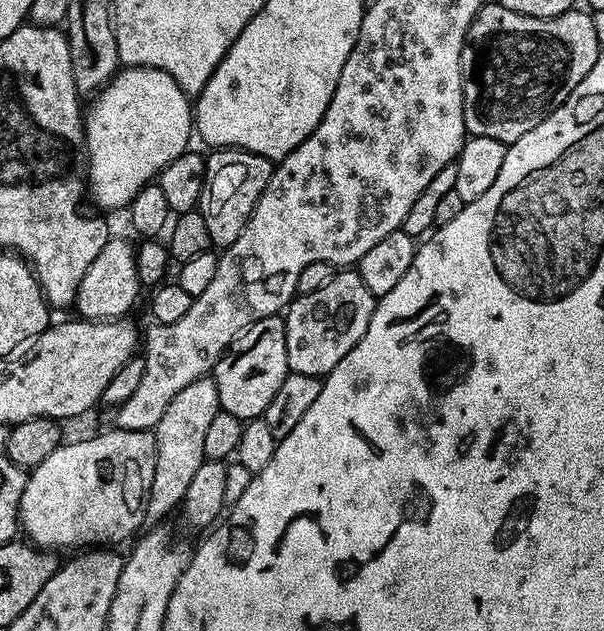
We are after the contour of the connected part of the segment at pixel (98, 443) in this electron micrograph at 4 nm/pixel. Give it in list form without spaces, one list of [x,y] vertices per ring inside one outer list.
[[[111,427],[107,433],[90,437],[87,441],[74,441],[71,445],[62,443],[43,462],[29,470],[24,495],[18,508],[21,532],[26,532],[25,536],[38,548],[51,551],[114,547],[119,544],[117,541],[129,542],[143,528],[146,519],[146,496],[150,494],[155,467],[154,435],[144,429]]]

